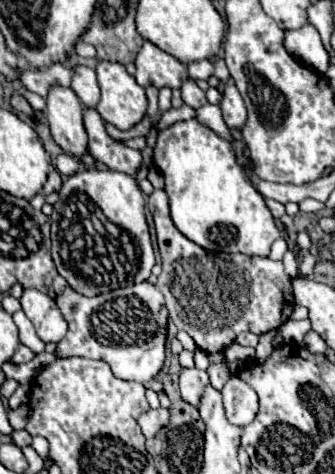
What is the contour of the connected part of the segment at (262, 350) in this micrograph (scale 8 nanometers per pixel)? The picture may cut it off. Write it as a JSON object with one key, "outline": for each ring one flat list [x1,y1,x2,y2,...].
{"outline":[[263,333,261,339,259,339,259,345,257,345,257,361,259,361,259,363,261,363,261,361,267,361,269,355,271,355,271,351,273,351,269,335,273,335,273,333,267,333,267,335]]}

